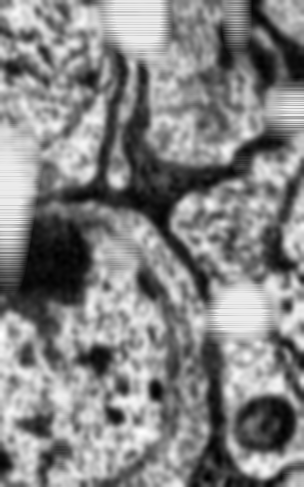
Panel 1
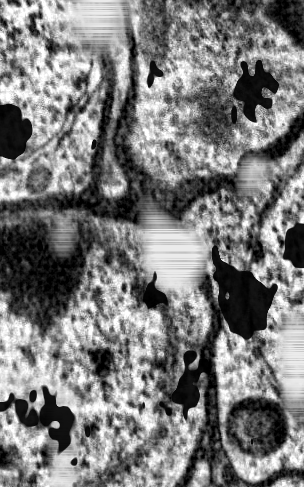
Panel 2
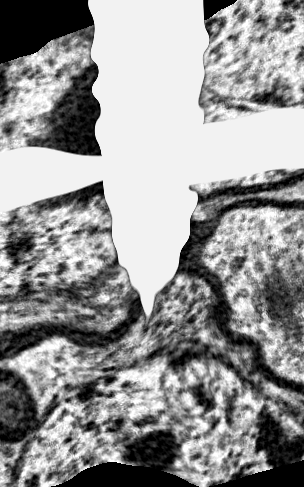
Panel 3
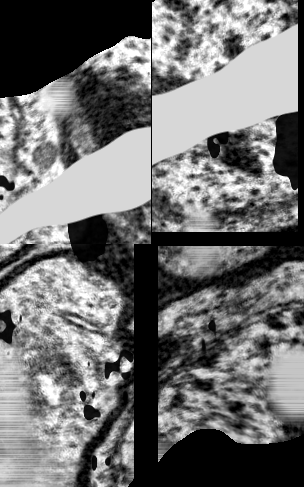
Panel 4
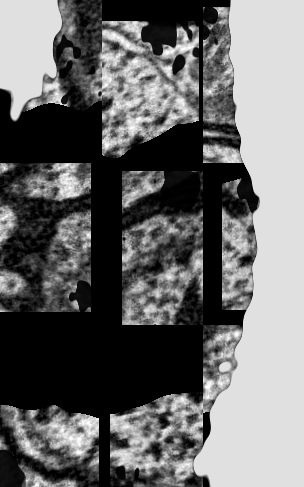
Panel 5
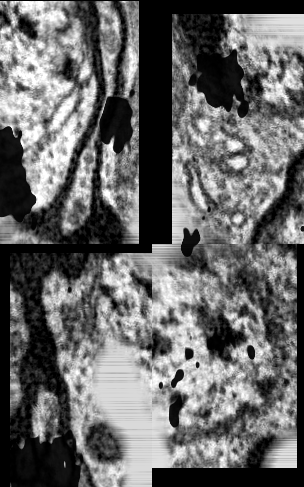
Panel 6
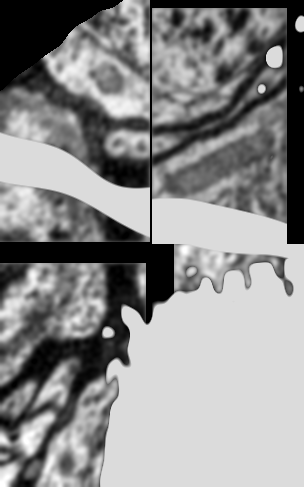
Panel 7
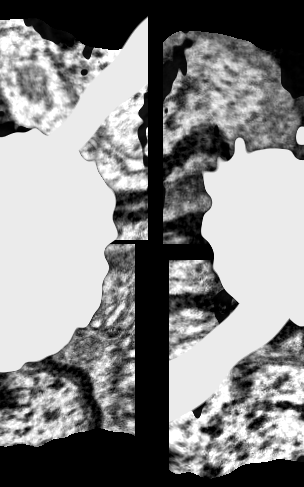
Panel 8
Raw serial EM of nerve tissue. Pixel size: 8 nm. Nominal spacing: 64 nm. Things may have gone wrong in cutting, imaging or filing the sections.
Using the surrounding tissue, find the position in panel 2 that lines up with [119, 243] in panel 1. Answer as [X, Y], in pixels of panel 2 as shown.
[115, 250]

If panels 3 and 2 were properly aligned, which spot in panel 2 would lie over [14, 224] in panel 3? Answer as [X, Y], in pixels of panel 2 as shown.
[66, 357]

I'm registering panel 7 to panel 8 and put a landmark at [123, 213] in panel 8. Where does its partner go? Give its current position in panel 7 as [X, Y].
[198, 130]

